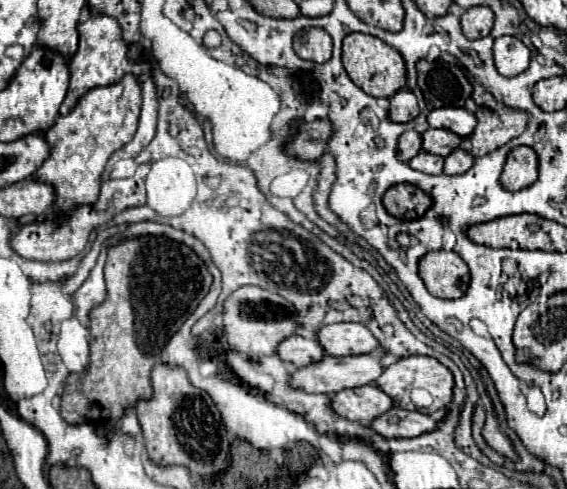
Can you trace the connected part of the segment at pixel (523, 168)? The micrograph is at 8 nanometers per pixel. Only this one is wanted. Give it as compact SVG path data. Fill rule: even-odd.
M517 147L509 153L503 167L501 183L509 191L519 191L533 185L539 177L539 159L531 147Z

